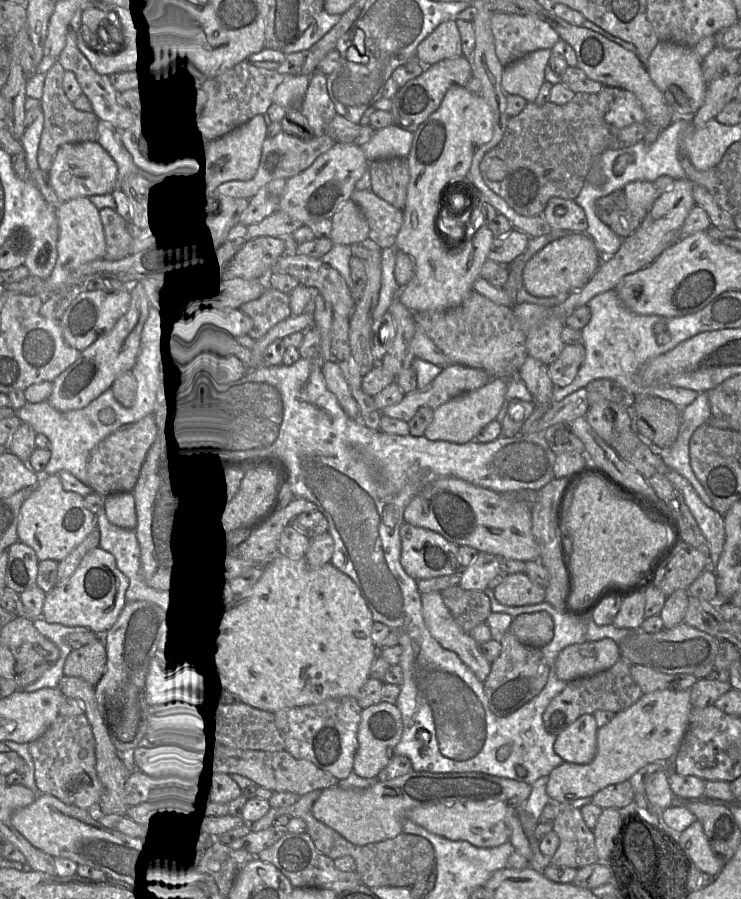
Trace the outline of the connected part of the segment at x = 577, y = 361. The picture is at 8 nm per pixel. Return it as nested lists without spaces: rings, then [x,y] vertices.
[[[584,344],[565,345],[559,357],[548,365],[554,386],[560,388],[569,385],[578,374],[584,359]]]

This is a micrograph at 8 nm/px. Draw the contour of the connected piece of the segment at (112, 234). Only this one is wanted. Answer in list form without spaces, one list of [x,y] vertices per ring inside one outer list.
[[[103,208],[99,212],[106,242],[106,251],[103,259],[118,261],[132,255],[134,234],[129,224],[115,209]]]

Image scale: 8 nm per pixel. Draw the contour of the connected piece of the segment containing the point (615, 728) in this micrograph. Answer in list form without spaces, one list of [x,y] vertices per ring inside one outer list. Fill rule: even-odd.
[[[657,690],[642,694],[630,707],[597,731],[597,751],[589,764],[563,762],[548,775],[546,791],[556,804],[592,798],[607,786],[627,781],[642,767],[673,759],[685,735],[693,706],[690,690]]]

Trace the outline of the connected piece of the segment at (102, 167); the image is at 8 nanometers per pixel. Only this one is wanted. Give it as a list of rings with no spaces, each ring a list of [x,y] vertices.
[[[97,142],[67,143],[62,145],[48,172],[54,191],[61,201],[112,194],[118,176],[118,167],[110,154]]]

